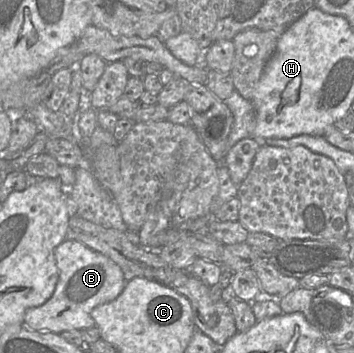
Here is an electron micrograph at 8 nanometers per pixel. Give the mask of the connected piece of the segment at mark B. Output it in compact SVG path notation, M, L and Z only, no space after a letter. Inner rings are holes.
M65 239L56 247L54 255L59 277L53 295L43 305L27 309L24 325L30 330L55 334L95 327L91 311L99 305L114 300L125 288L127 281L121 268L81 242L69 239Z

